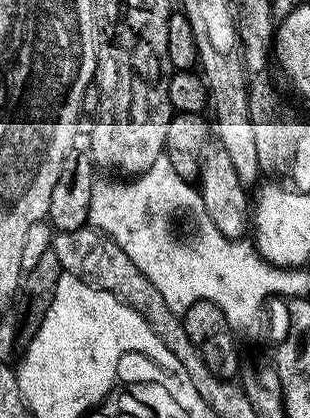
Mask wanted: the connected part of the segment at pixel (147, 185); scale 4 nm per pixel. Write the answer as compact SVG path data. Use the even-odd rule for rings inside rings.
M165 153L156 157L152 165L145 171L135 174L127 183L113 183L110 179L99 178L92 189L92 205L90 206L89 226L103 231L109 239L116 241L128 257L132 257L132 265L160 289L160 297L168 301L168 309L175 313L187 311L196 301L198 295L214 295L214 243L218 243L218 231L208 214L204 211L199 188L193 182L184 180L176 169L172 169L172 161L168 161ZM181 211L190 211L190 219L194 222L194 232L190 239L177 239L170 232L170 215L178 215Z

